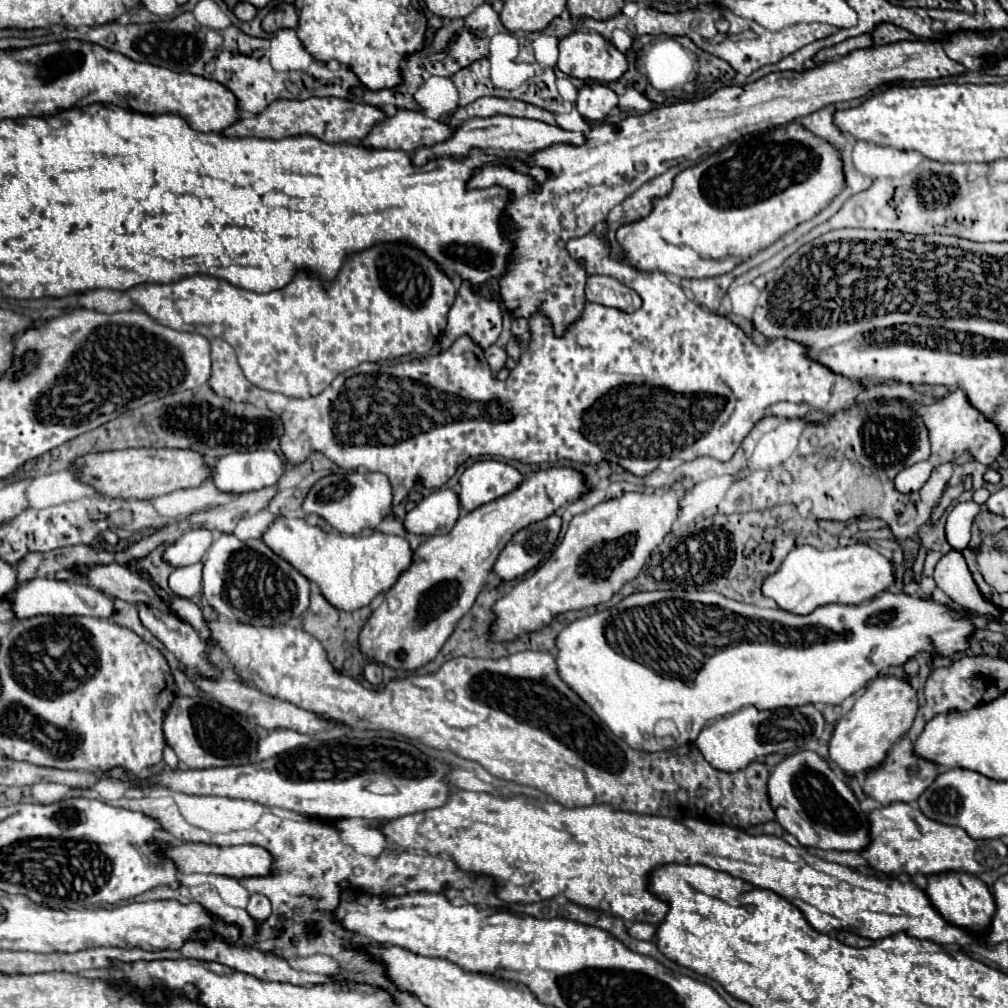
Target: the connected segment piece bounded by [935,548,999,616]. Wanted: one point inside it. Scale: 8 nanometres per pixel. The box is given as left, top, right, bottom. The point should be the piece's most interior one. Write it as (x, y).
(953, 577)

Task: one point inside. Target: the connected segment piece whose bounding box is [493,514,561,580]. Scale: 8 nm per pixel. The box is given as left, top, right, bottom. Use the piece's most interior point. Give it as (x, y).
(529, 546)

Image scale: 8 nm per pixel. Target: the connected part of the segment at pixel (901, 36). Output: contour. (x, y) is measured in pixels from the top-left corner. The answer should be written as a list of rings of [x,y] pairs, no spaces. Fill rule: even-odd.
[[[879,24],[873,32],[873,40],[877,46],[883,46],[883,44],[893,44],[893,42],[901,42],[901,40],[919,40],[919,38],[899,26]]]

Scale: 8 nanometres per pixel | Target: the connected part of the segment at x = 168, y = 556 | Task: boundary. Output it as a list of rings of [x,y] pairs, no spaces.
[[[187,530],[163,550],[163,560],[173,568],[197,564],[209,550],[211,542],[213,534],[209,530]]]

